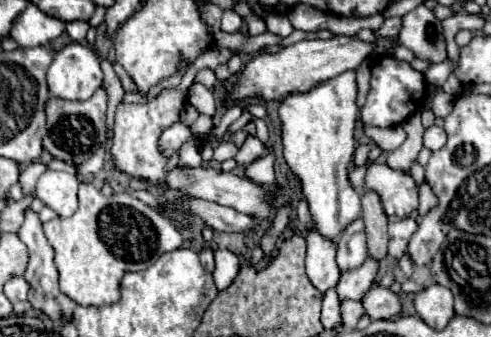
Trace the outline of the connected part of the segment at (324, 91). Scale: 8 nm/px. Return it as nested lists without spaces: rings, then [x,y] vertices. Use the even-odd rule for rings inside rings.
[[[345,71],[329,81],[321,81],[307,93],[289,93],[279,105],[285,161],[301,181],[301,191],[313,217],[313,229],[333,243],[337,243],[337,237],[345,227],[361,215],[361,195],[349,183],[349,165],[353,163],[355,153],[353,127],[357,113],[355,71]]]

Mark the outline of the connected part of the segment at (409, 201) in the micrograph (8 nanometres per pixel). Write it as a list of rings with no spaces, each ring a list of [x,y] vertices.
[[[371,163],[367,167],[363,191],[379,195],[387,217],[405,219],[413,209],[417,209],[417,187],[411,175],[399,173],[389,165]]]

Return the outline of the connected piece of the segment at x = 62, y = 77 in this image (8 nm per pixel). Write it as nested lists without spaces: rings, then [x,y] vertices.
[[[69,43],[55,53],[46,79],[51,97],[69,101],[85,101],[103,87],[103,71],[99,61],[95,53],[81,43]]]

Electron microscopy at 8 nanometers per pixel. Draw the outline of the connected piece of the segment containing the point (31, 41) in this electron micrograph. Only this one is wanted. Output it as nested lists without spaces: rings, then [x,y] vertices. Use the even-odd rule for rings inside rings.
[[[27,5],[25,11],[21,11],[21,17],[13,21],[13,29],[9,31],[9,37],[17,41],[21,47],[37,47],[47,45],[49,41],[57,39],[65,31],[65,23],[45,15],[35,5]]]

